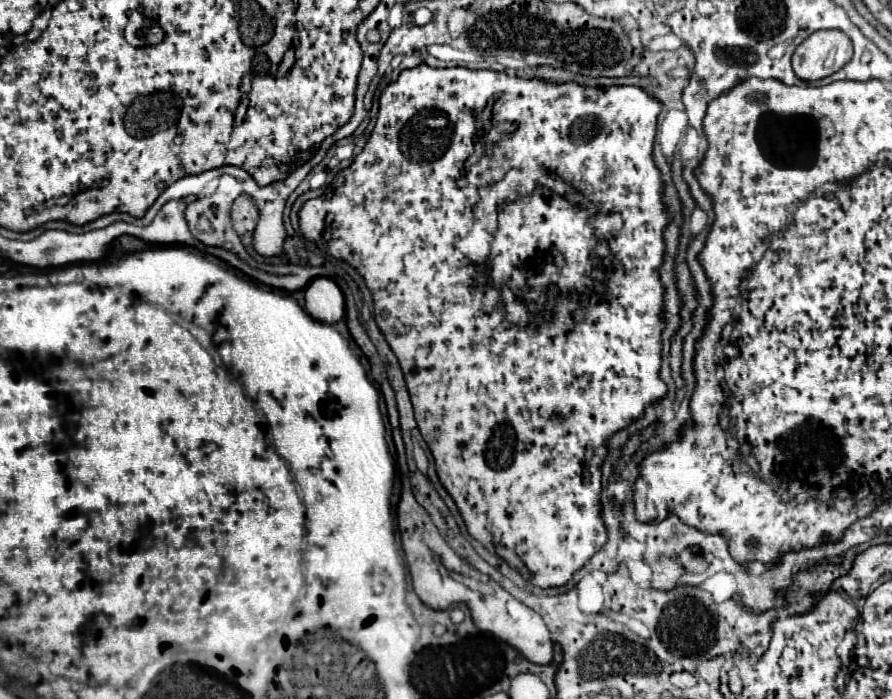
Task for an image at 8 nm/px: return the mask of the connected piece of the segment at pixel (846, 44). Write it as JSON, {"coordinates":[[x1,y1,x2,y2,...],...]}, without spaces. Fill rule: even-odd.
{"coordinates":[[818,30,792,56,792,68,804,82,826,78,852,60,852,40,840,30]]}

